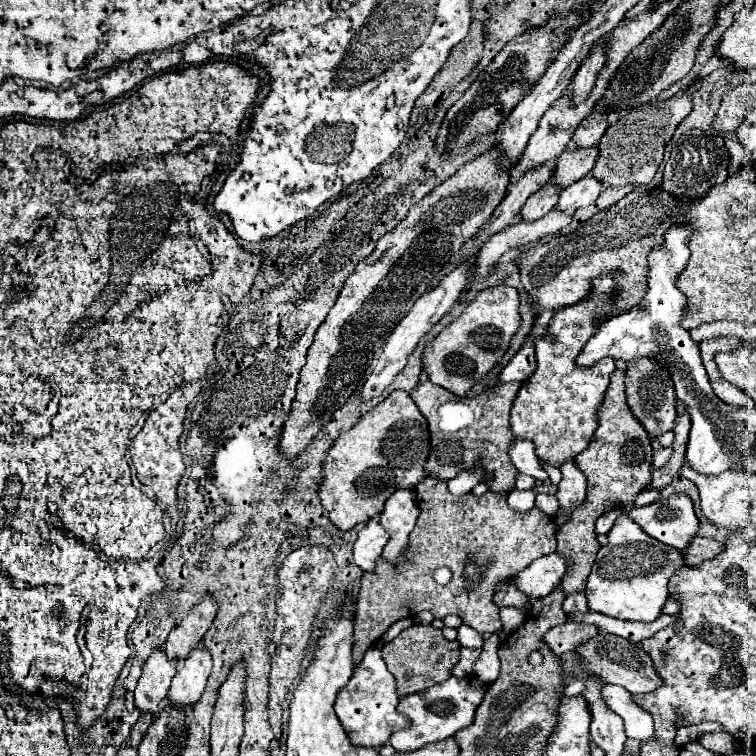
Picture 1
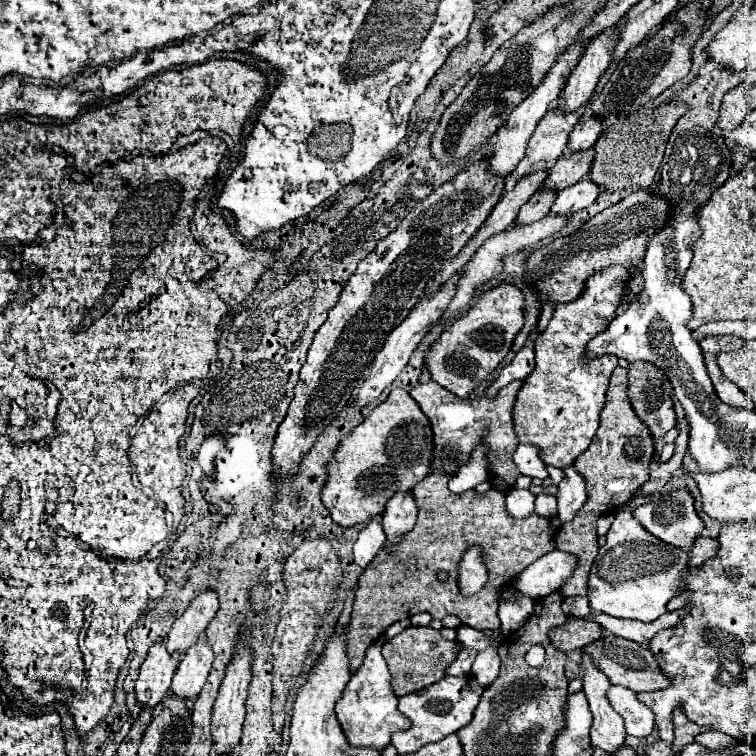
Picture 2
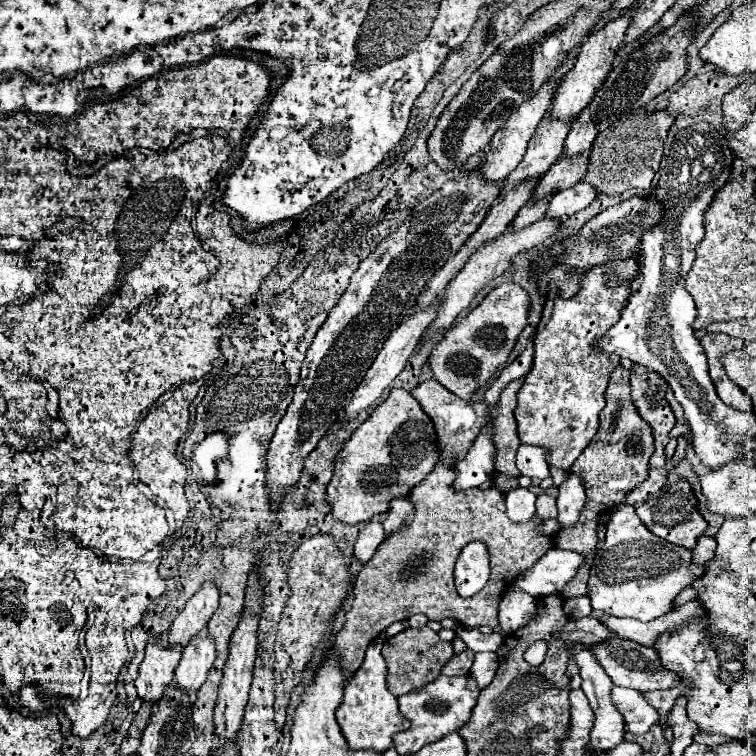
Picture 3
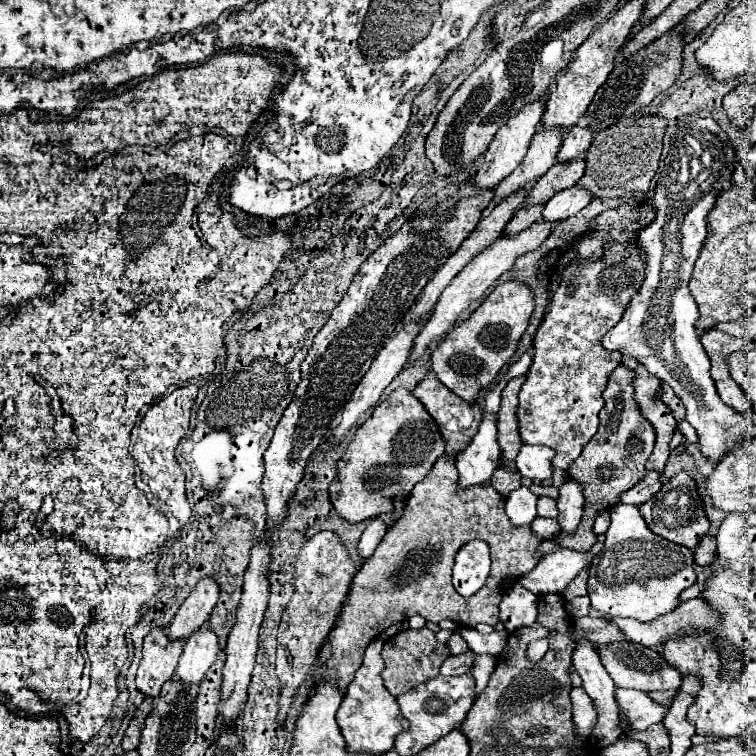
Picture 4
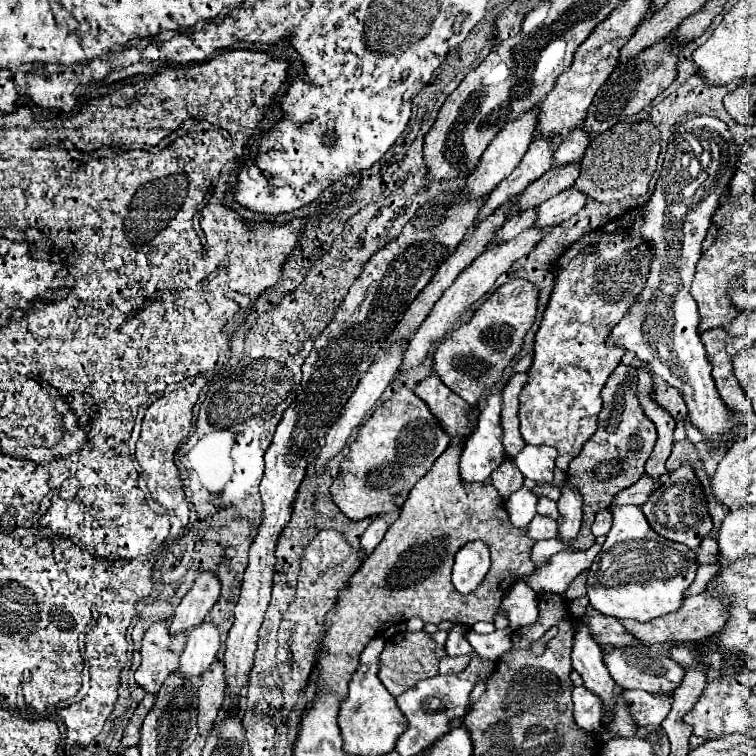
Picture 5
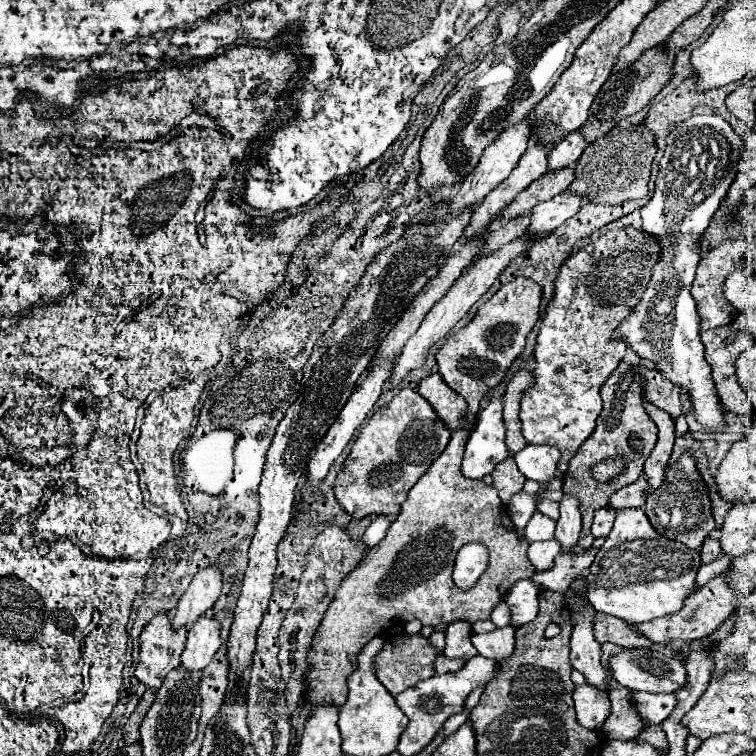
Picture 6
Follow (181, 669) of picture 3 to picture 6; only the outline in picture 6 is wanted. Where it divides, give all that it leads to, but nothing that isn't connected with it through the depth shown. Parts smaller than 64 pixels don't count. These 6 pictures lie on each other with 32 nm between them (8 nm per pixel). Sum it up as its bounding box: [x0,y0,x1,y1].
[182,616,220,672]

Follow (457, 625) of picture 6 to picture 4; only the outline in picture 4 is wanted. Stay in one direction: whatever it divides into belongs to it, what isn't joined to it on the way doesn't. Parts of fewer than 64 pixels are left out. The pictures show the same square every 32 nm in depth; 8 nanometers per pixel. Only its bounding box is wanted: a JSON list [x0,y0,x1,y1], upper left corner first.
[448,628,470,656]

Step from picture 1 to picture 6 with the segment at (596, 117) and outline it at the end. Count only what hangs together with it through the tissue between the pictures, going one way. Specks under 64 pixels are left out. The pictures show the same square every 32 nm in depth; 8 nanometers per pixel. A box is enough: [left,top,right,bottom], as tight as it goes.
[548,132,586,172]

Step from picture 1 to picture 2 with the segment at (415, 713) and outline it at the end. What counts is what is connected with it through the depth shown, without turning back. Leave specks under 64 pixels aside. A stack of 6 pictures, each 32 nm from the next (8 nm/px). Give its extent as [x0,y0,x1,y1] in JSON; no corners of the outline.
[392,676,482,754]

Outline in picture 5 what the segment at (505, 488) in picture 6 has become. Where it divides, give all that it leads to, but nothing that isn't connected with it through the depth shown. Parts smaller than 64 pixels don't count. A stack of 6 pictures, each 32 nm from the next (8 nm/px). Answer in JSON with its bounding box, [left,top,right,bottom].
[492,460,524,500]

